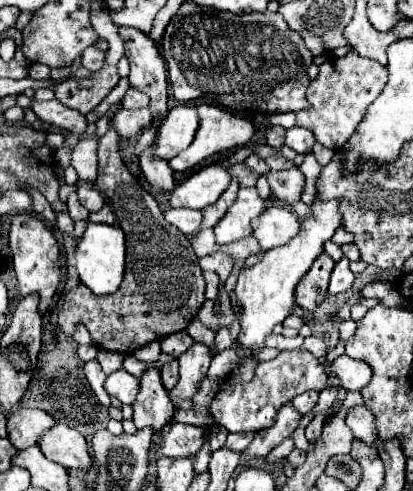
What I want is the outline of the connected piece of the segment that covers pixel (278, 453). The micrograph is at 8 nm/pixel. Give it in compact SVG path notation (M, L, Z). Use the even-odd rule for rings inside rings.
M287 437L279 447L275 447L275 449L267 455L265 461L267 461L267 463L277 463L277 461L281 461L281 459L285 459L285 457L293 451L293 447L295 447L295 445L293 445L293 439Z

